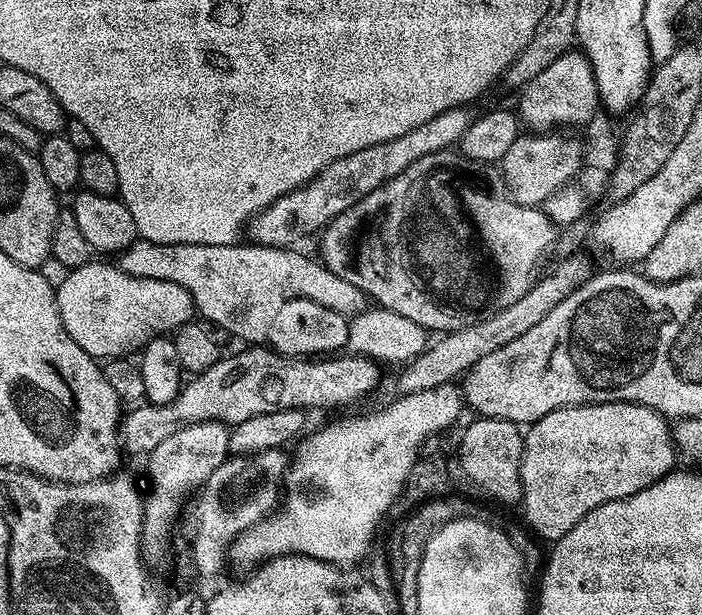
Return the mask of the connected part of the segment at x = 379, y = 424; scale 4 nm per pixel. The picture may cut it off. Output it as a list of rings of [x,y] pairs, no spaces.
[[[455,383],[405,393],[398,398],[393,404],[388,404],[369,416],[340,420],[317,432],[309,431],[295,445],[296,457],[293,455],[288,465],[282,507],[238,534],[232,543],[232,549],[228,551],[228,560],[244,568],[240,570],[251,570],[265,560],[273,560],[275,556],[309,556],[337,566],[352,566],[357,563],[355,560],[363,561],[376,540],[376,527],[379,526],[380,519],[387,514],[392,503],[397,503],[412,467],[421,459],[420,447],[423,442],[431,435],[447,433],[461,419],[460,411],[465,411],[466,408],[461,389]]]

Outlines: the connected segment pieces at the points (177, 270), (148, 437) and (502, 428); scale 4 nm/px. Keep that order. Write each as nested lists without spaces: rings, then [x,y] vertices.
[[[138,238],[125,252],[119,253],[118,267],[134,278],[154,278],[182,286],[194,298],[197,313],[209,325],[215,326],[217,329],[219,329],[218,327],[225,328],[230,335],[240,340],[245,336],[253,337],[257,334],[264,315],[277,309],[276,302],[282,305],[291,299],[310,299],[343,314],[363,312],[366,308],[366,297],[363,292],[358,290],[358,286],[350,286],[350,282],[338,278],[338,274],[334,274],[330,269],[324,267],[319,259],[311,260],[310,257],[296,252],[300,250],[271,248],[255,242],[244,243],[159,244]]]
[[[248,346],[237,356],[225,355],[210,370],[193,375],[168,404],[137,403],[120,421],[120,442],[125,453],[152,452],[170,434],[191,424],[217,420],[235,426],[258,414],[299,408],[344,408],[368,396],[380,384],[381,365],[365,356],[336,354],[331,358],[282,356],[265,346]]]
[[[487,418],[473,419],[473,424],[469,423],[465,430],[465,437],[458,446],[460,452],[460,468],[481,488],[484,492],[489,492],[492,496],[497,496],[506,503],[517,503],[521,495],[520,487],[520,463],[524,453],[524,436],[517,425],[506,422],[505,420],[490,420]]]

